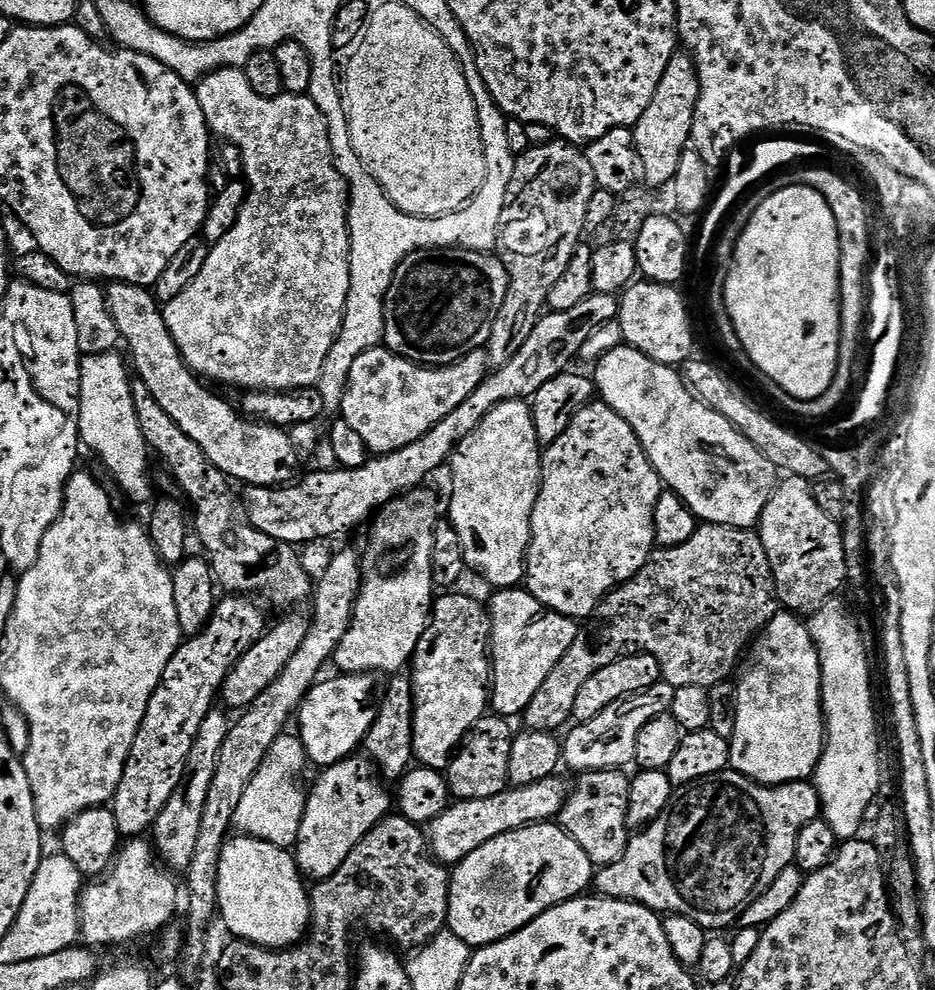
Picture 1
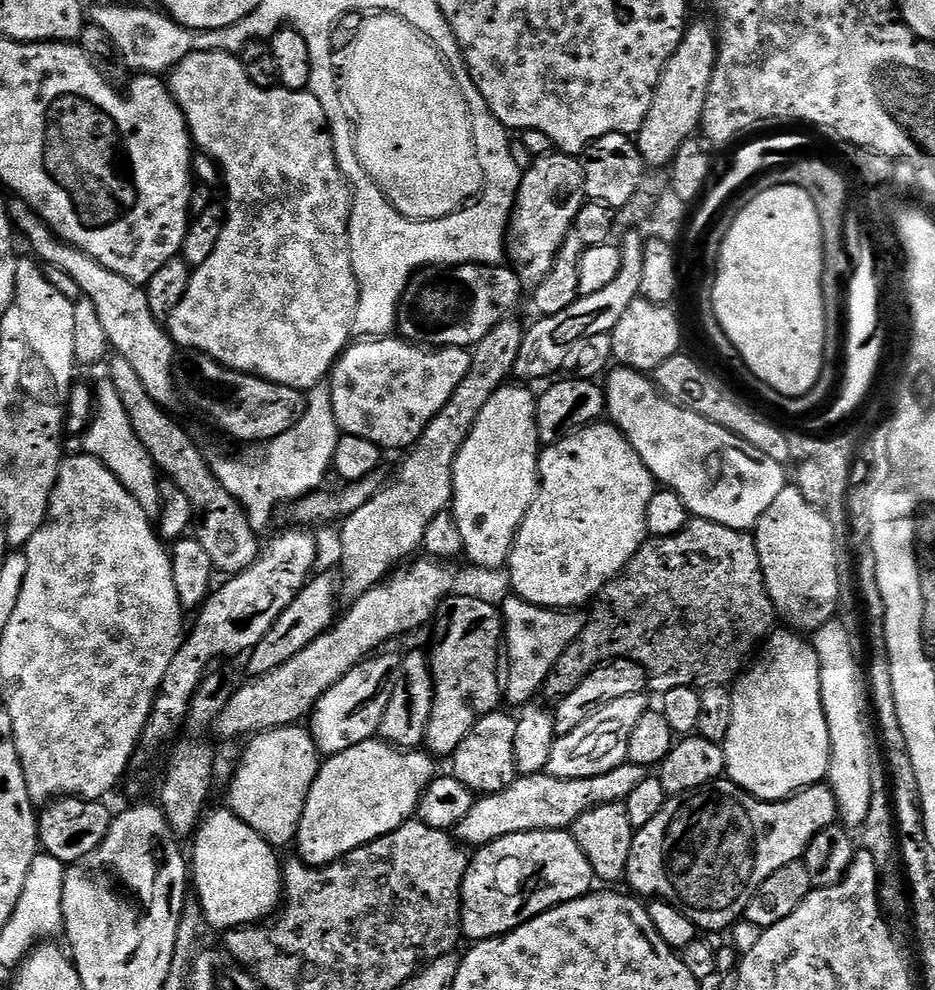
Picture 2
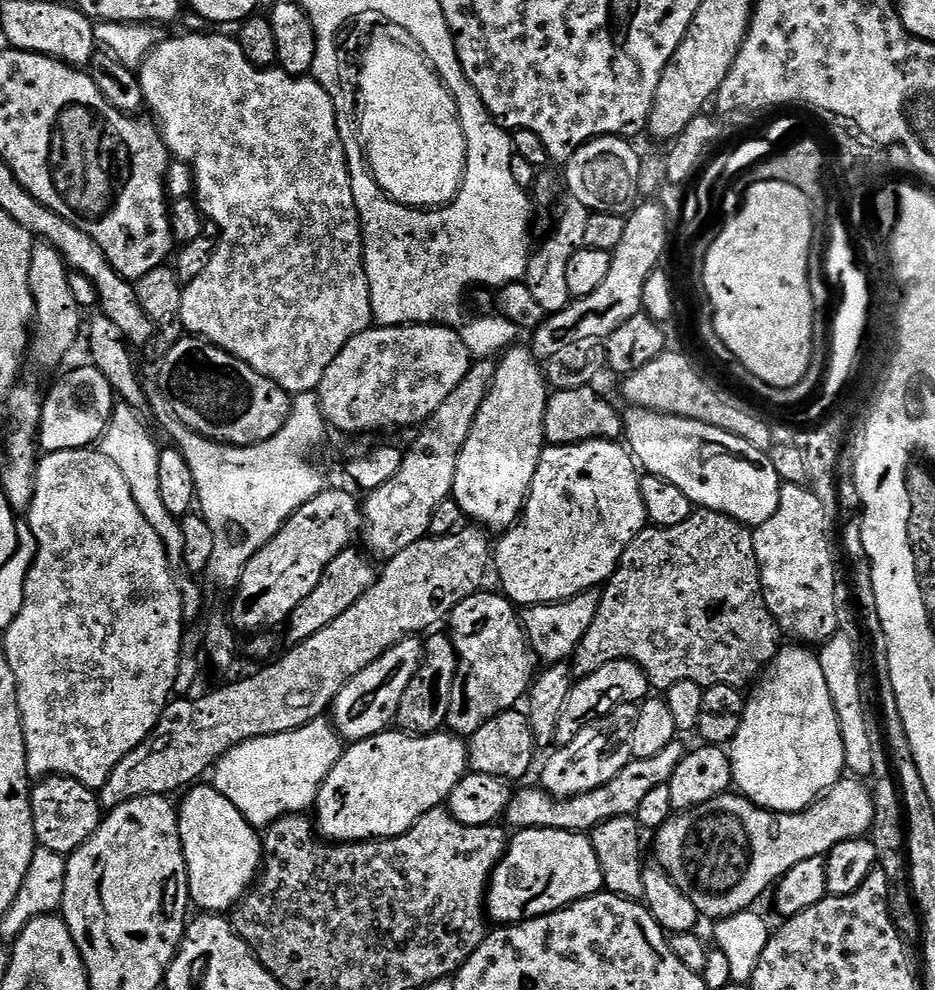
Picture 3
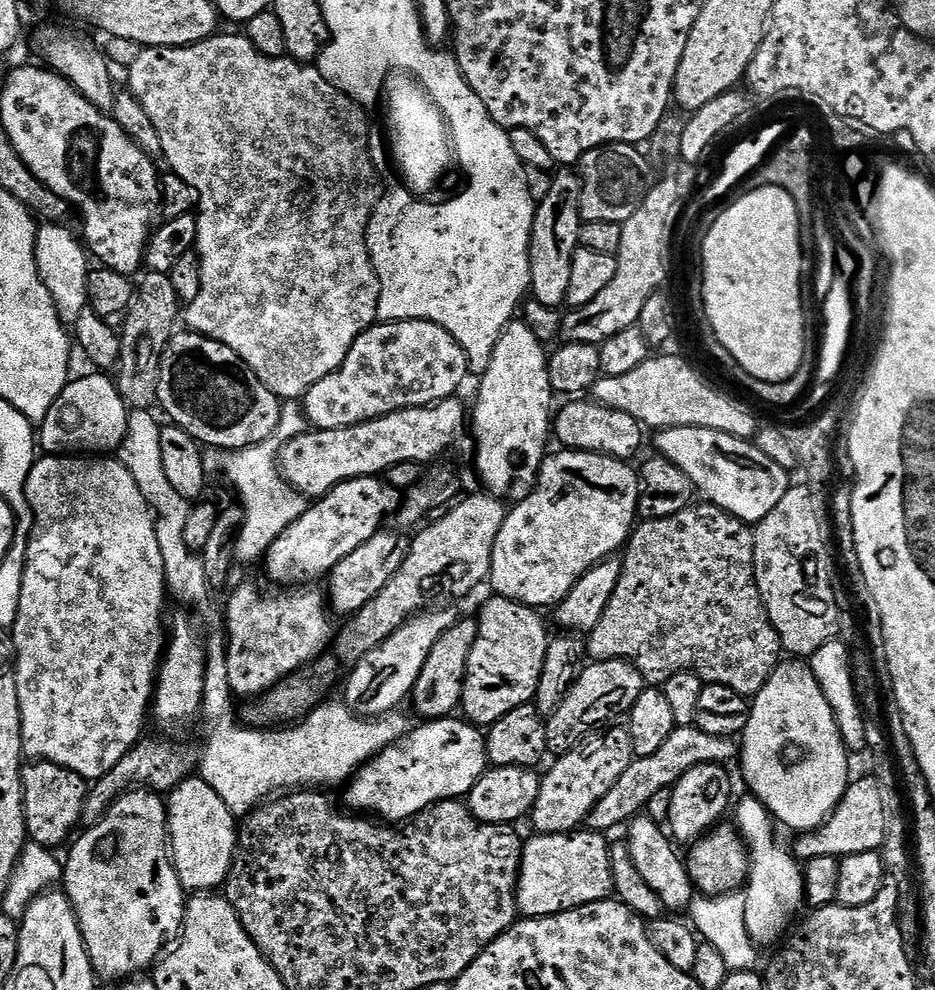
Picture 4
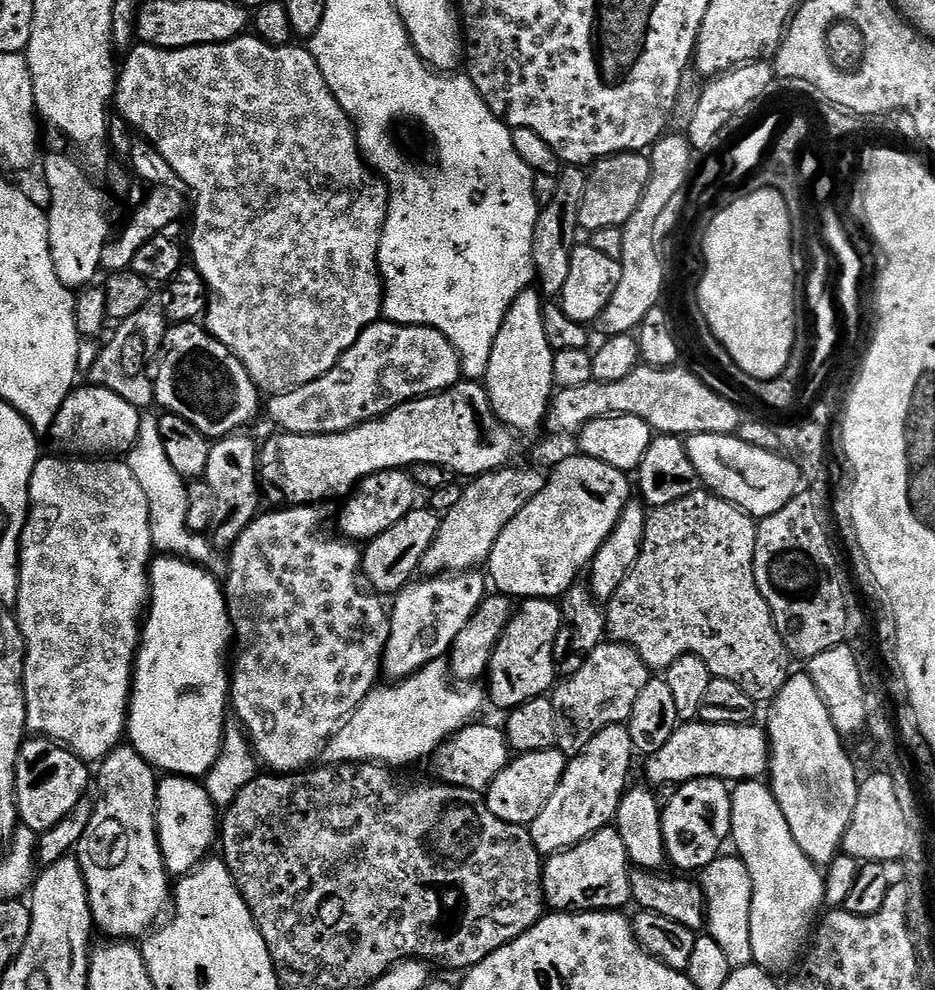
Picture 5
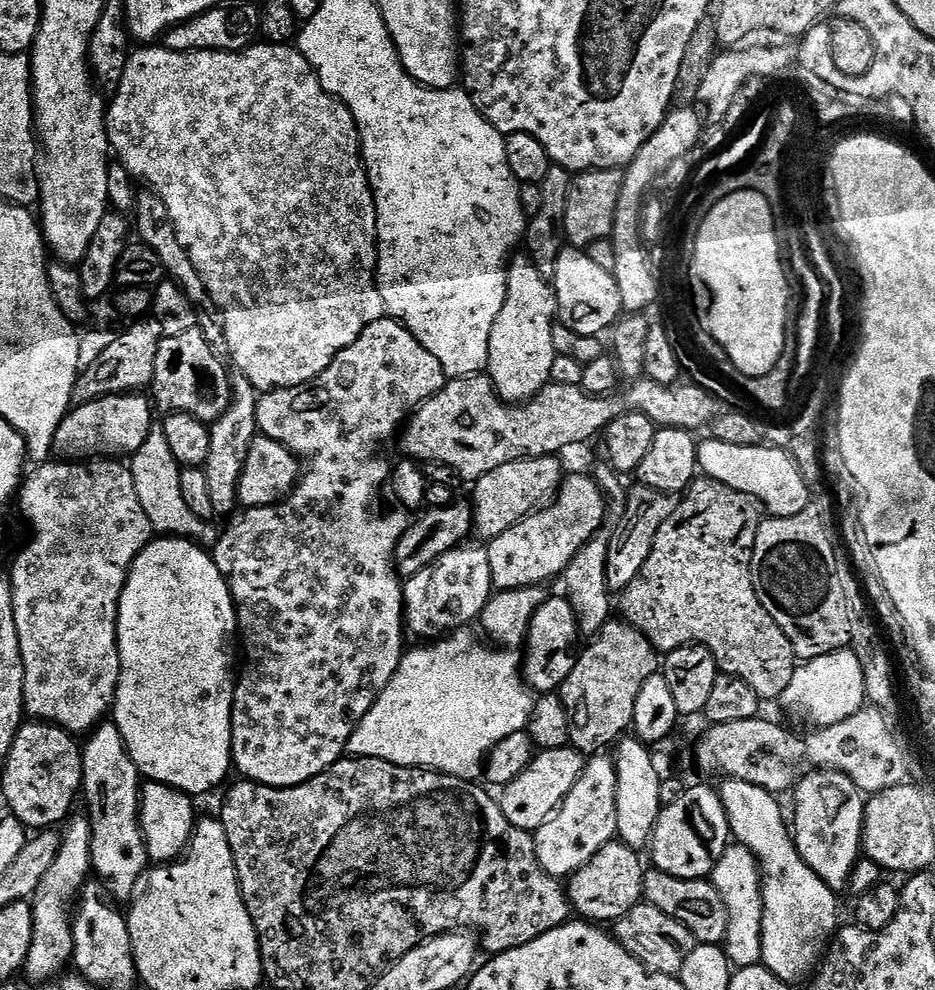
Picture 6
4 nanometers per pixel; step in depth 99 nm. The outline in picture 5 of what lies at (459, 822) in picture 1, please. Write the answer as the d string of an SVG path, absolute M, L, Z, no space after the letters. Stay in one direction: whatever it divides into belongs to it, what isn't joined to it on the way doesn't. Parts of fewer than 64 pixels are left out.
M684 722L681 723L675 730L674 734L670 734L670 742L666 742L666 746L662 746L662 750L658 750L654 755L647 757L644 772L648 775L647 783L652 786L657 786L662 783L674 783L676 785L685 784L691 780L701 780L702 778L714 778L725 782L756 782L761 779L768 771L768 734L763 727L759 728L759 723L753 722L750 724L705 724L703 722Z

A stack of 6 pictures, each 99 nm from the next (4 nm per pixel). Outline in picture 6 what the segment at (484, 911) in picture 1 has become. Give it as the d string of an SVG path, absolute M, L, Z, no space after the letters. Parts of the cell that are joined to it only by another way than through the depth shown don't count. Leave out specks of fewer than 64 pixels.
M613 842L602 846L602 850L598 854L594 854L594 858L590 858L590 862L586 866L579 868L578 871L572 873L566 884L568 893L568 902L573 909L576 908L581 912L583 919L588 922L604 922L600 920L609 920L615 922L623 918L625 914L636 904L641 903L644 894L644 874L645 865L640 865L641 857L632 848L627 848L625 844Z

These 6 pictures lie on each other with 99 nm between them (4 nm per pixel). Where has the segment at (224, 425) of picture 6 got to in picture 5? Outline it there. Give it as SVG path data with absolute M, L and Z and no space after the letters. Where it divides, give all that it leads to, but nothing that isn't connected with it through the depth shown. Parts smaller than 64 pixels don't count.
M247 431L233 432L230 436L221 436L212 444L210 458L206 458L206 470L203 481L210 486L214 494L214 522L210 529L210 543L213 549L231 549L232 543L255 520L260 508L260 488L258 477L258 444L248 437Z

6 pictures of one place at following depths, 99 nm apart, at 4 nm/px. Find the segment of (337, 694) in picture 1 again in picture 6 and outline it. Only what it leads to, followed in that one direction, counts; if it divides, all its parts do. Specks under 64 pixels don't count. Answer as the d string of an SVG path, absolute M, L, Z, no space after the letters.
M459 546L442 554L426 570L407 577L404 584L404 619L409 633L432 642L457 630L469 627L471 620L481 619L481 612L494 595L487 547Z

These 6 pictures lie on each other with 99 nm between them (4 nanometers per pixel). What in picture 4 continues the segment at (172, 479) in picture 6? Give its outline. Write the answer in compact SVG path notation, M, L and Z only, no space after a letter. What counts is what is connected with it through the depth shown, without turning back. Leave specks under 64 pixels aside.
M133 409L129 413L126 438L118 449L118 459L121 464L130 470L134 482L138 482L138 490L142 490L142 498L146 498L148 507L152 509L156 518L156 533L158 546L162 549L164 563L164 580L168 583L171 597L189 604L192 608L204 612L208 603L214 597L206 571L197 553L186 546L186 538L182 534L186 530L186 514L190 502L178 494L166 479L166 470L162 470L161 423L156 422L149 409Z

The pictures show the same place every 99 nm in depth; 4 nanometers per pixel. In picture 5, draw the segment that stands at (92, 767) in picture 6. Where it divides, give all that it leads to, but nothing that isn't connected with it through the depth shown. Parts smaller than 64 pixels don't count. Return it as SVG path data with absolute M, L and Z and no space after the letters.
M130 746L116 748L99 761L98 768L100 768L100 777L97 780L95 777L94 784L95 787L96 784L100 787L100 797L95 797L92 817L74 849L74 855L79 860L84 875L93 925L99 931L101 928L108 935L105 937L113 941L132 942L153 931L154 925L161 919L159 916L163 914L164 907L167 904L169 907L170 904L170 877L164 868L160 843L156 841L158 776L152 765L147 764Z

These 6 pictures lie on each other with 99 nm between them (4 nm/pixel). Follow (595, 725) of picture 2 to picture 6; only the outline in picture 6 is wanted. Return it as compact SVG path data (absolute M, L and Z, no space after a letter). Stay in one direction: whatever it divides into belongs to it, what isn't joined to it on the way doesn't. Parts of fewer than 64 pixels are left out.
M596 754L587 761L574 790L562 802L556 814L534 833L536 853L541 868L549 876L571 877L572 873L586 866L602 846L617 839L618 826L618 774L616 761L611 755Z

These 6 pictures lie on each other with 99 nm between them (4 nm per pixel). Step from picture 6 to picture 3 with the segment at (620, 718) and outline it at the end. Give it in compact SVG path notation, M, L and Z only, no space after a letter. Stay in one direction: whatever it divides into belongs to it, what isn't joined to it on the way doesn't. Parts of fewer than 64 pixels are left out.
M615 660L606 662L606 666L598 666L594 674L579 677L568 691L566 706L562 706L562 714L558 718L555 743L563 746L574 742L576 733L585 724L609 716L615 708L622 704L639 705L649 695L648 676L632 660Z

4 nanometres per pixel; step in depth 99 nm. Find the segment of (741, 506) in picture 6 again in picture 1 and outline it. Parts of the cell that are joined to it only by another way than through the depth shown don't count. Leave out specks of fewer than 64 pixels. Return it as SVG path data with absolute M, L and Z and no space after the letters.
M701 523L682 546L653 551L635 576L613 588L593 607L597 608L592 617L585 624L583 622L569 649L535 688L532 700L522 712L528 723L525 725L532 730L552 730L563 716L565 719L571 715L582 682L602 670L602 666L610 666L610 662L623 656L643 654L654 657L660 667L660 680L672 684L673 689L698 686L711 690L714 685L725 683L737 671L738 661L754 637L767 624L768 603L773 600L768 559L759 535L746 528L732 528L729 524Z

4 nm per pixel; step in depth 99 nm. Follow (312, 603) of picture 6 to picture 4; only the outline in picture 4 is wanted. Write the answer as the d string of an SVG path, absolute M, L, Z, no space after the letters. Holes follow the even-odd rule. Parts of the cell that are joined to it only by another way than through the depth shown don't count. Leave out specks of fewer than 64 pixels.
M425 320L377 322L367 328L354 342L342 366L326 378L322 378L322 382L318 382L304 395L302 407L313 429L349 428L403 408L426 408L437 404L439 400L451 400L459 393L456 391L463 386L467 376L470 376L470 369L466 354L462 346L454 342L452 335L442 330L442 326ZM240 584L236 589L233 587L231 589L232 597L228 600L228 628L226 627L226 643L228 645L228 665L230 666L230 674L228 675L228 681L232 687L233 693L237 697L240 696L253 696L252 698L259 698L264 695L265 692L268 692L274 687L275 684L279 684L281 680L285 680L287 676L299 673L300 668L305 664L305 666L311 665L313 661L317 659L325 651L324 648L333 643L334 640L334 628L332 632L332 620L333 617L330 615L329 609L324 608L312 608L312 592L308 586L284 586L279 590L272 590L276 592L268 592L260 600L260 592L252 584Z

